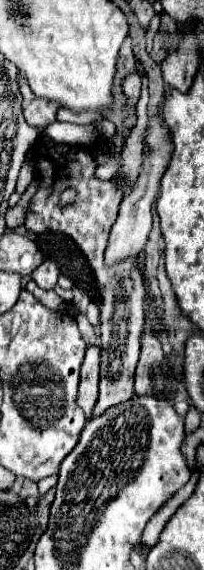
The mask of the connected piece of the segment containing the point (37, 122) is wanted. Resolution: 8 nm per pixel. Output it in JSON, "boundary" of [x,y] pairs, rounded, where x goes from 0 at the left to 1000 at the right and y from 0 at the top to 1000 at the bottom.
{"boundary":[[[93,133],[93,158],[103,158],[103,168],[113,168],[103,189],[113,189],[113,204],[123,204],[132,218],[152,218],[172,225],[230,225],[240,218],[270,214],[279,182],[172,172],[113,133]]]}

